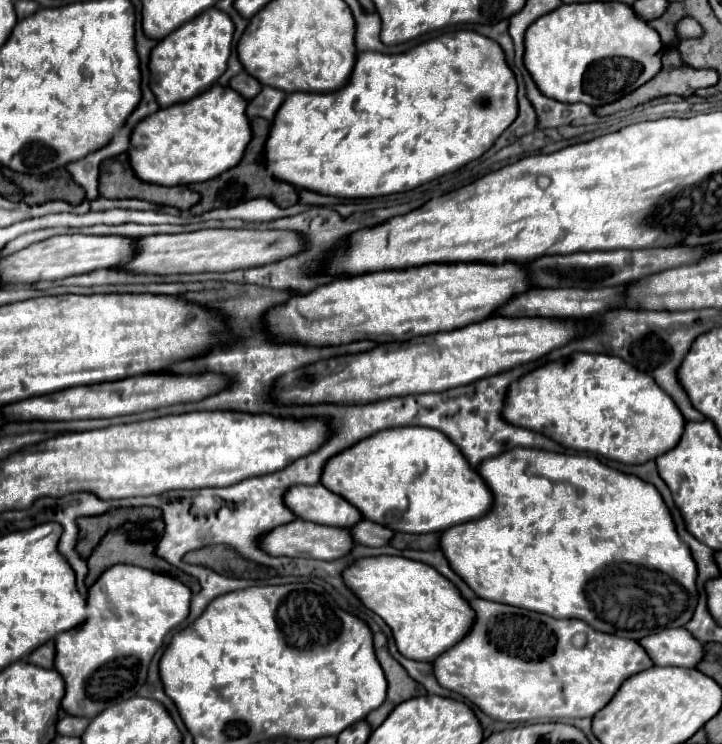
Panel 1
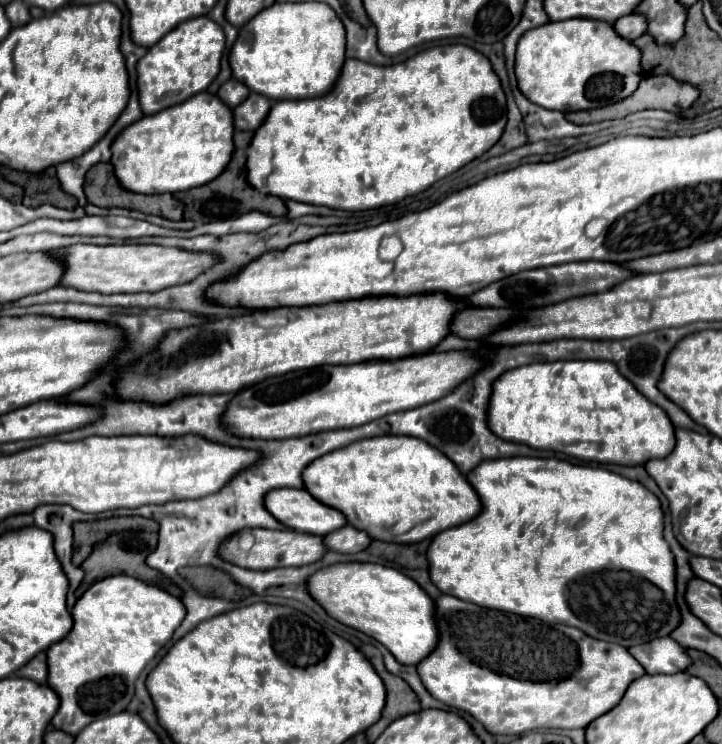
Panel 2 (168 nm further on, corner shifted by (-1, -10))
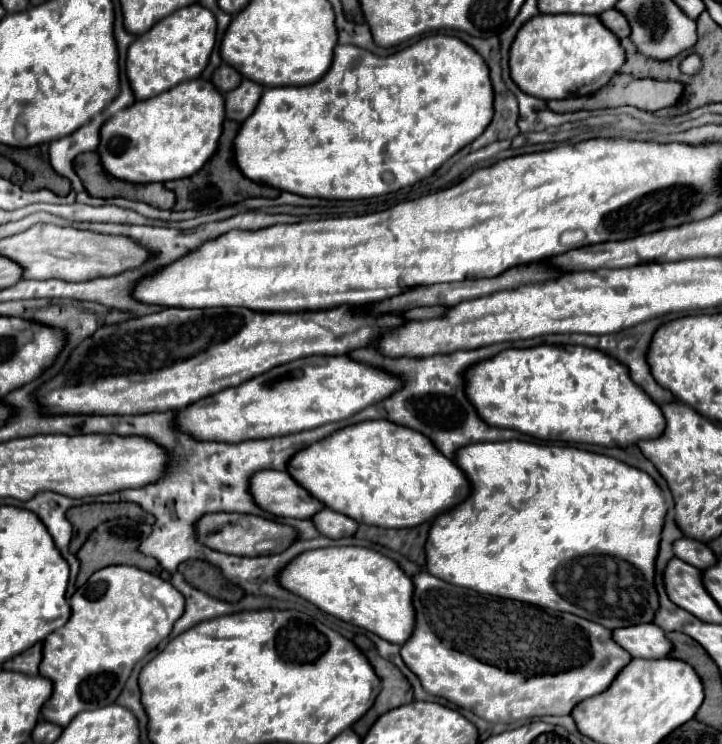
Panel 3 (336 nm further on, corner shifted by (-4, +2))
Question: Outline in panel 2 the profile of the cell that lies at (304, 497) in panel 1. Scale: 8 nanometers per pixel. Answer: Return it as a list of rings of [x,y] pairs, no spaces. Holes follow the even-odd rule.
[[[279,488],[279,492],[267,496],[267,510],[281,524],[307,534],[327,536],[347,524],[341,512],[321,504],[307,490]]]

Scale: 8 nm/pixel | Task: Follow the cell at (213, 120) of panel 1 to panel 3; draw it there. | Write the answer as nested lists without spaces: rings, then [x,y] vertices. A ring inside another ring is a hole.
[[[196,78],[174,86],[162,96],[138,100],[116,112],[100,128],[98,156],[102,168],[124,182],[150,184],[188,178],[216,152],[222,134],[222,94],[212,82]]]

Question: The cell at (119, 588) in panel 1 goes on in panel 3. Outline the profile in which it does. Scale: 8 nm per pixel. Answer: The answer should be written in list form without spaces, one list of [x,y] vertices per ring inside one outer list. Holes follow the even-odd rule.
[[[106,566],[70,598],[70,620],[46,636],[40,676],[52,680],[54,692],[42,706],[46,722],[66,728],[84,710],[114,704],[134,664],[152,652],[184,614],[184,596],[166,580],[134,566]]]

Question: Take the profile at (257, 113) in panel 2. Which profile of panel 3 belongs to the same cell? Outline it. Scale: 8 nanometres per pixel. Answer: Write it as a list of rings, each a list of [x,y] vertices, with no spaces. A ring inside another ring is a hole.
[[[242,80],[238,88],[224,94],[226,98],[226,118],[234,122],[244,122],[256,108],[262,96],[262,86],[252,80]]]

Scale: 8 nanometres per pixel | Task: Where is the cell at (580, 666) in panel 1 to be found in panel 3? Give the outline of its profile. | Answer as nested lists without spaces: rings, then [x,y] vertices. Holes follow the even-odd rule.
[[[426,570],[412,576],[412,580],[416,624],[412,636],[400,648],[404,664],[418,676],[426,692],[446,698],[448,702],[454,702],[488,722],[568,714],[580,700],[604,692],[616,674],[630,662],[630,654],[614,644],[612,632],[596,622],[516,600],[480,596],[474,590],[438,580]]]

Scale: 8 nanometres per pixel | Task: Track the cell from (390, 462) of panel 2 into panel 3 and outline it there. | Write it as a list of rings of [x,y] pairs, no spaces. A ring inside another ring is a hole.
[[[366,420],[342,430],[332,432],[324,440],[306,446],[302,452],[290,458],[290,476],[304,486],[316,500],[326,508],[346,514],[356,522],[364,522],[380,528],[412,528],[426,520],[432,520],[440,512],[446,512],[460,504],[468,492],[470,484],[464,472],[446,456],[442,456],[424,434],[414,432],[406,426],[398,426],[388,420]]]

